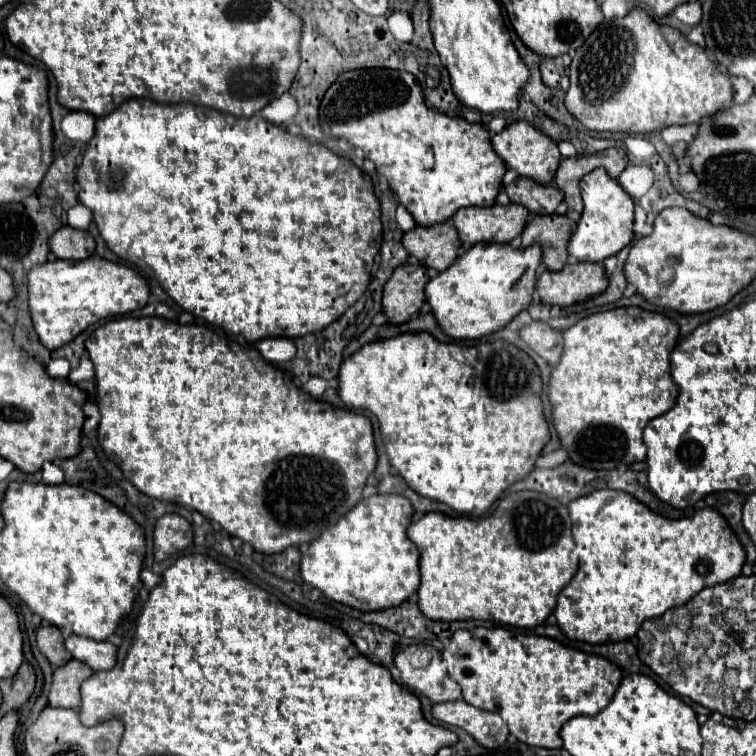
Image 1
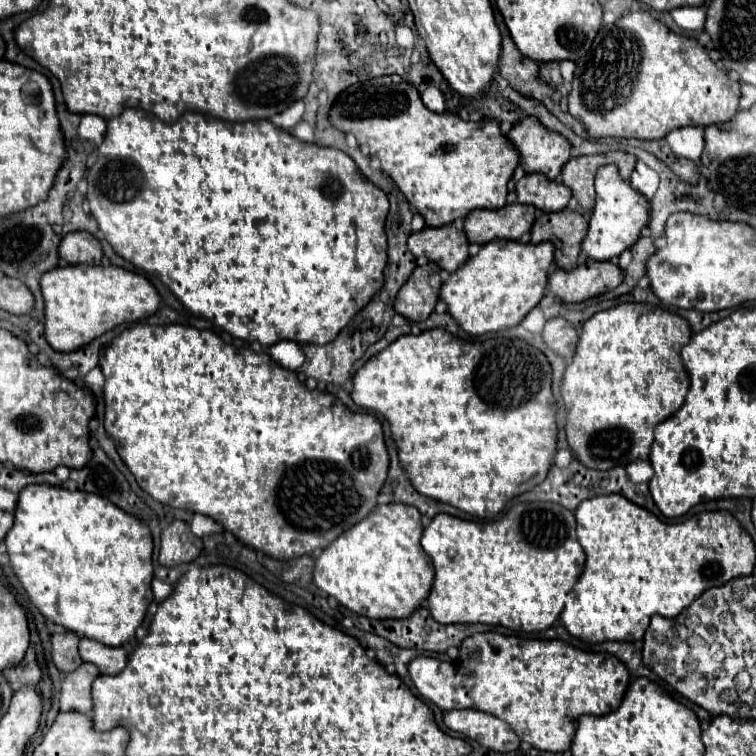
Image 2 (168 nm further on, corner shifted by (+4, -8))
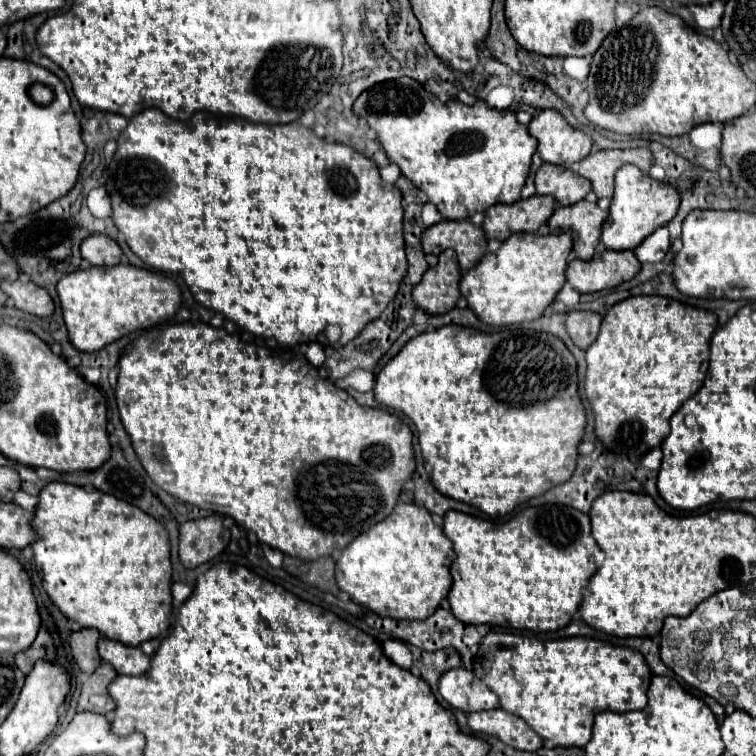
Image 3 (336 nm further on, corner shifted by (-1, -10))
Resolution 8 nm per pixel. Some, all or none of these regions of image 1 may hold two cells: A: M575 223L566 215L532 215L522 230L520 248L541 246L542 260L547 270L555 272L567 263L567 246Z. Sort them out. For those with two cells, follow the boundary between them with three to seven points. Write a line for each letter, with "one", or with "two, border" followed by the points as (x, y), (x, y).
A: one

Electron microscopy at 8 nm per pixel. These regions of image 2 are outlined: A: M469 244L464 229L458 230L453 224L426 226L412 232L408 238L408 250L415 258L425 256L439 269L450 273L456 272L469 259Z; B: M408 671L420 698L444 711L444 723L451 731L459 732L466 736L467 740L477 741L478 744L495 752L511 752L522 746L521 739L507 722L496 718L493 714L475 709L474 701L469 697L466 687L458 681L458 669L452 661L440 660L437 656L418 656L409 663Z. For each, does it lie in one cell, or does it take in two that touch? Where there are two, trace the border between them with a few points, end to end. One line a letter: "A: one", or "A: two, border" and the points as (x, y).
A: one
B: two, border (473, 707), (458, 708), (444, 711)

